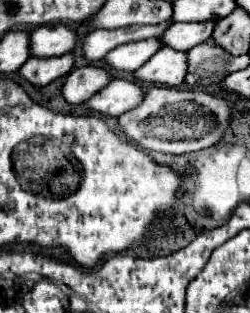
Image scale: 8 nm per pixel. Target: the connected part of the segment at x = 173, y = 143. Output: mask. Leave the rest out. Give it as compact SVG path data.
M151 87L145 91L141 105L119 117L119 127L129 141L141 145L147 151L181 155L219 143L229 125L229 117L231 103L227 103L225 99L201 91Z

